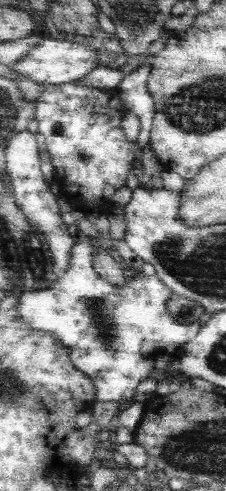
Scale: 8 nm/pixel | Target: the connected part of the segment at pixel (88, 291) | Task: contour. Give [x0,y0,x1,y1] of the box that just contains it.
[17,241,202,401]

